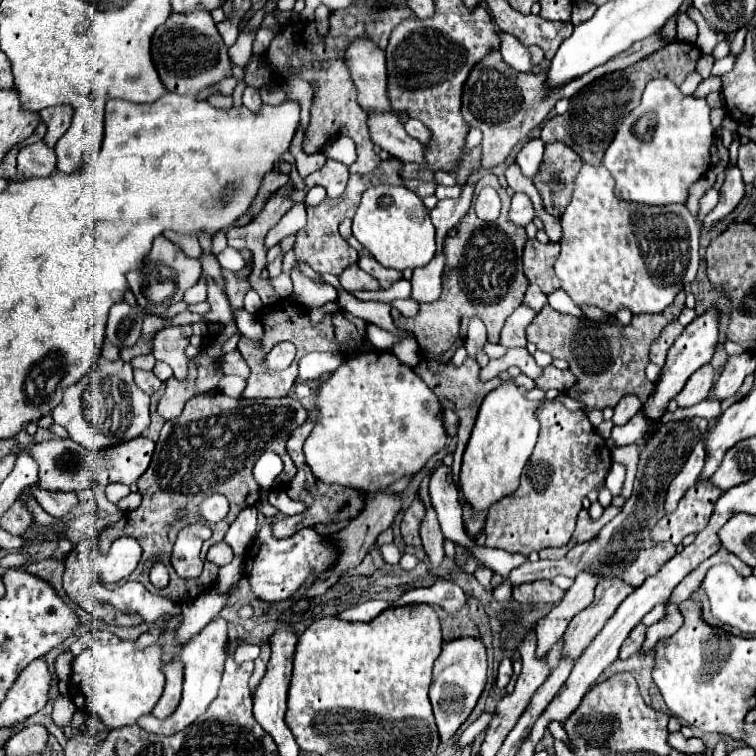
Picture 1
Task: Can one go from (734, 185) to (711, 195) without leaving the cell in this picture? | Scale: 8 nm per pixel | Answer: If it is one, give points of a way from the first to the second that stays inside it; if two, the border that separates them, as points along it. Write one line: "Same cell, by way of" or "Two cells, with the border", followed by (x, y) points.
Two cells, with the border (705, 225), (704, 220), (707, 218), (707, 215), (717, 206), (719, 200), (718, 191)

